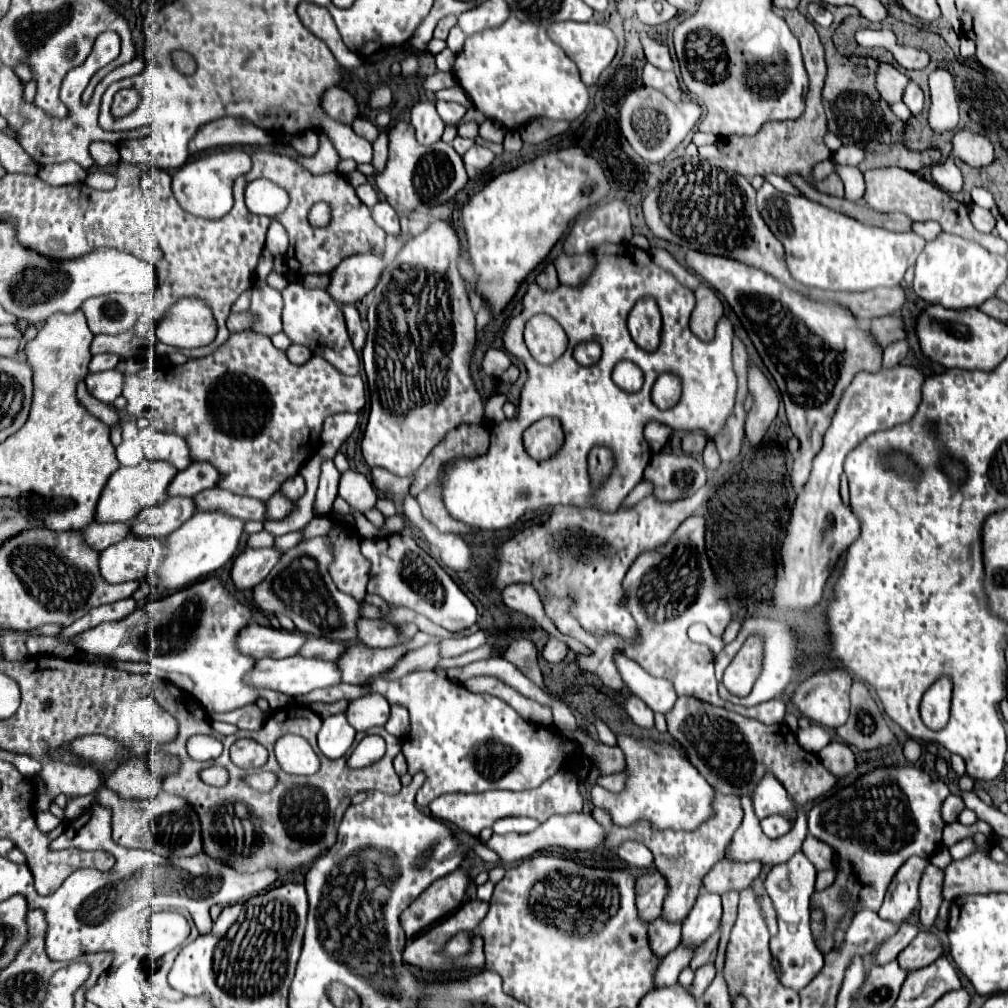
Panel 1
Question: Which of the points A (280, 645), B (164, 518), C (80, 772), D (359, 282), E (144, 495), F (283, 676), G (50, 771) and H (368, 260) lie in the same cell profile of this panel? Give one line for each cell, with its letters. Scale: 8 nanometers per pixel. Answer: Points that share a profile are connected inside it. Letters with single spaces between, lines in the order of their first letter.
A
B
C G
D H
E
F

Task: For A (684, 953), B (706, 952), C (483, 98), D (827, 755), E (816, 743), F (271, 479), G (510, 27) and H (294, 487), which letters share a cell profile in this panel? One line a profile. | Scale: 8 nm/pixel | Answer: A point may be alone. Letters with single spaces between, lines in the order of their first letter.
A
B
C G
D
E
F
H

